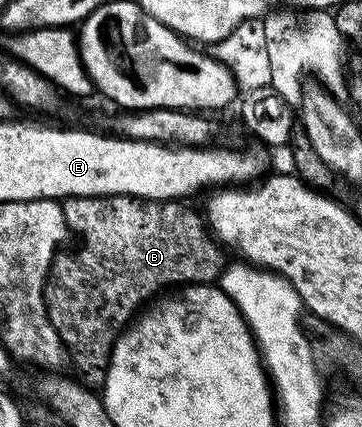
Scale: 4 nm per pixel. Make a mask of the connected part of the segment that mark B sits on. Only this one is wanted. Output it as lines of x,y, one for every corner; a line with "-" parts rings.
70,196
68,200
64,201
65,224
74,237
78,236
81,239
81,245
78,246
77,252
69,252
66,256
61,254
54,259
53,266
49,269
48,281
45,285
45,309
49,311
49,321
53,323
55,330
61,336
61,341
65,344
68,359
71,361
71,364
74,364
81,371
82,377
80,376
80,379
86,385
92,386
91,384
95,383
96,380
97,383
104,381
105,369
109,366
109,354
113,350
113,343
125,331
130,321
138,315
142,305
152,301
158,294
169,290
164,290
164,288
169,288
172,284
177,284
176,286
192,286
195,284
213,284
220,281
222,271
227,264
227,259
225,260
224,256
226,253
223,251
222,245
211,235
206,221
198,213
197,217
191,209
184,208
183,205
184,203
177,202
172,207
162,207
160,203
150,202
132,196

